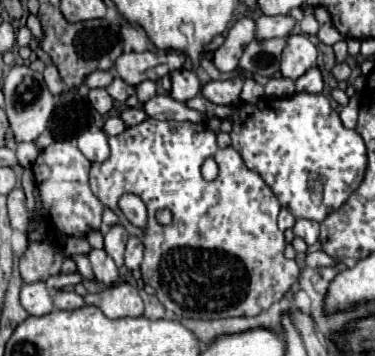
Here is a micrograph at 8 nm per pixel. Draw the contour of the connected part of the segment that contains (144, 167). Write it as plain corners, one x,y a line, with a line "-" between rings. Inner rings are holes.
146,119
140,125
128,127
120,135
108,137
108,143
110,157
100,165
92,165
90,187
94,195
120,217
120,225
130,235
142,237
146,247
144,261
140,265
142,279
146,285
156,289
156,297
166,307
166,311
172,311
176,317
190,319
252,317
266,311
272,303
286,295
286,291
298,279
300,271
294,261
284,257
284,233
276,225
280,203
262,177
244,165
236,149
220,149
216,145
216,135
208,129
208,125
158,119
152,125
152,119
-
206,157
214,157
220,167
220,173
212,183
204,181
200,175
200,165
-
124,193
138,195
144,201
148,209
146,231
134,227
116,205
-
164,207
174,213
174,221
162,227
156,223
154,213

